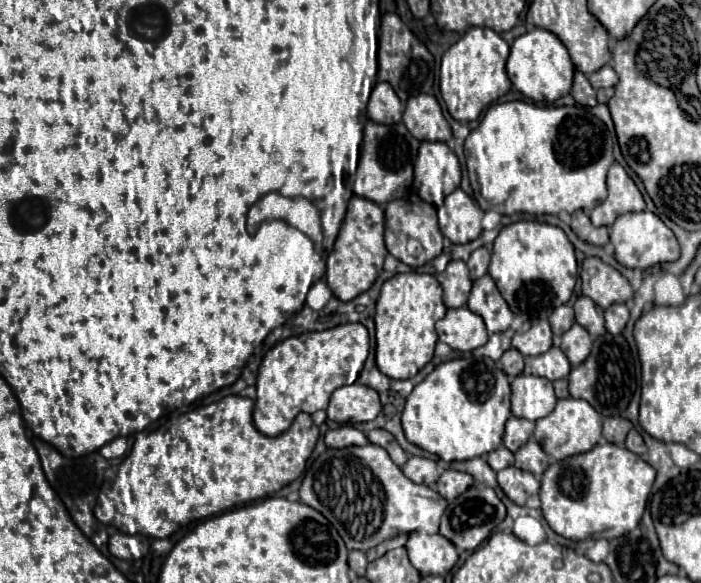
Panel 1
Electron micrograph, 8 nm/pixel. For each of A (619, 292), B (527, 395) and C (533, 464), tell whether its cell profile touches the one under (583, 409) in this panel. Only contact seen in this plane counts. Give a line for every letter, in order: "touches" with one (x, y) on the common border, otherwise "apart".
A: apart
B: touches (549, 413)
C: touches (542, 448)

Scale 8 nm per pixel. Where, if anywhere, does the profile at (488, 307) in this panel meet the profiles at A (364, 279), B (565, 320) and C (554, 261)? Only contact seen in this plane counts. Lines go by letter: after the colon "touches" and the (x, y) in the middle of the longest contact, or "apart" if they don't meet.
A: apart
B: apart
C: touches (501, 295)

